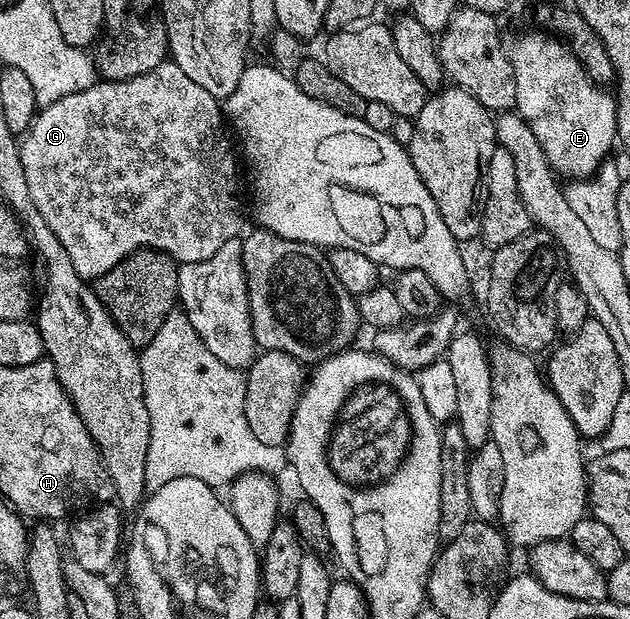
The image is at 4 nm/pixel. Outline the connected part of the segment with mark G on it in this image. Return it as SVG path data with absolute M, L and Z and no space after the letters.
M170 61L157 65L157 69L149 69L147 73L141 73L128 79L96 81L89 89L78 91L77 93L69 93L69 97L61 97L61 101L53 101L48 107L42 108L36 114L34 121L31 122L30 127L27 128L22 136L19 148L21 165L25 165L25 182L29 185L29 194L33 196L33 205L37 205L37 213L41 213L41 217L45 217L49 229L53 229L53 233L57 233L57 241L61 241L61 245L65 245L65 253L69 253L69 261L73 261L73 269L77 269L77 273L81 278L88 281L100 279L102 275L109 273L109 269L113 269L113 265L117 265L122 259L132 255L133 252L144 249L164 251L166 255L171 256L180 265L205 261L209 257L213 257L213 253L217 253L217 249L221 249L221 245L225 245L225 241L240 238L241 232L239 230L243 227L243 207L239 204L239 167L235 164L235 155L231 152L231 147L227 144L226 137L223 136L223 127L225 128L225 115L221 110L220 100L213 98L207 90L201 89L201 85L197 85L197 81L191 80L177 64Z

